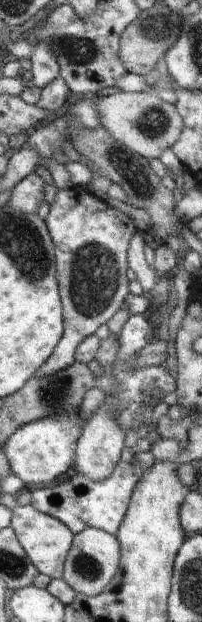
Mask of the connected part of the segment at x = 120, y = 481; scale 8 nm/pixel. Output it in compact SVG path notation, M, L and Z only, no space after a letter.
M125 448L114 474L102 482L92 482L84 475L75 474L67 482L55 483L47 488L37 488L31 494L31 505L42 514L51 515L69 527L73 534L81 533L89 527L107 531L117 535L127 516L132 495L140 483L140 479L148 473L156 462L152 453L139 452L137 448Z

